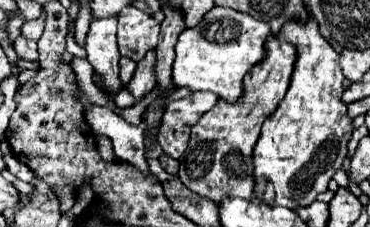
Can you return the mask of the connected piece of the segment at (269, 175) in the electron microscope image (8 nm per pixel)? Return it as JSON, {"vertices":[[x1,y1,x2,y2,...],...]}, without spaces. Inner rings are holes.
{"vertices":[[311,17,305,25,291,21,281,29,279,37,293,43,299,57,289,91,277,111,265,119,253,151,255,195,261,199,265,187,271,183,275,187,275,205,295,211,311,205,317,195,327,191,335,171,343,165,353,123,347,115,347,105,341,101,345,77,337,51,323,39,317,23]]}

